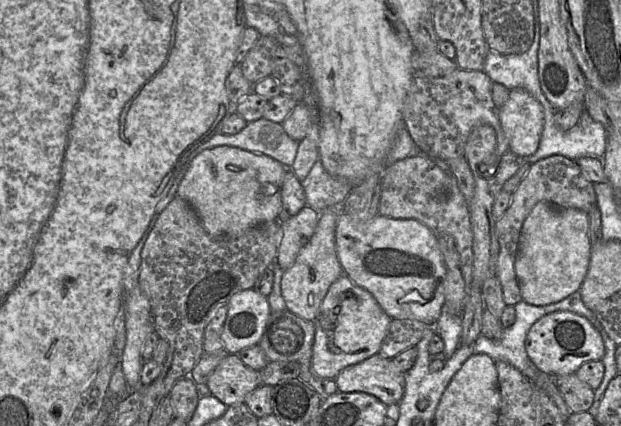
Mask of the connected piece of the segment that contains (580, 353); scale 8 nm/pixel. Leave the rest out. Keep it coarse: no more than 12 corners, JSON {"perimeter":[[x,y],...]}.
{"perimeter":[[569,311],[551,313],[527,333],[540,371],[575,374],[601,361],[600,332]]}

